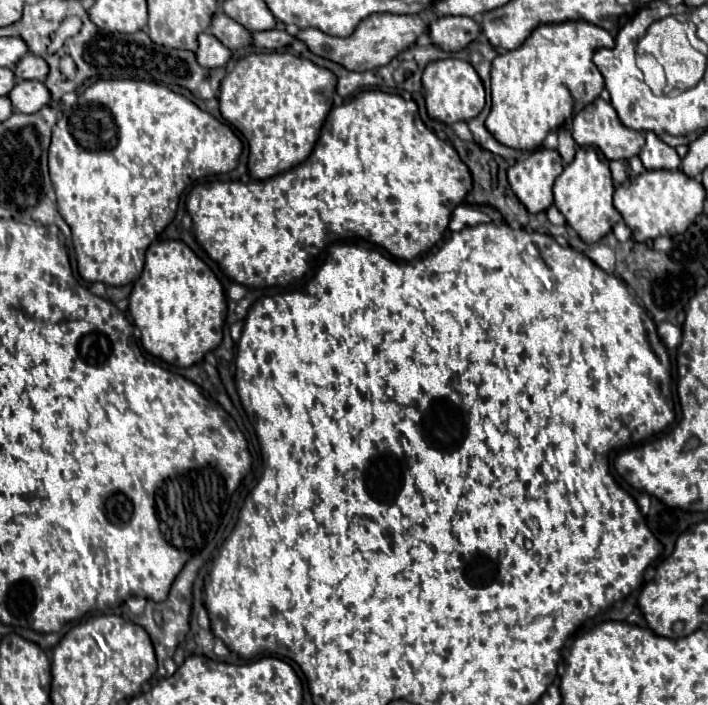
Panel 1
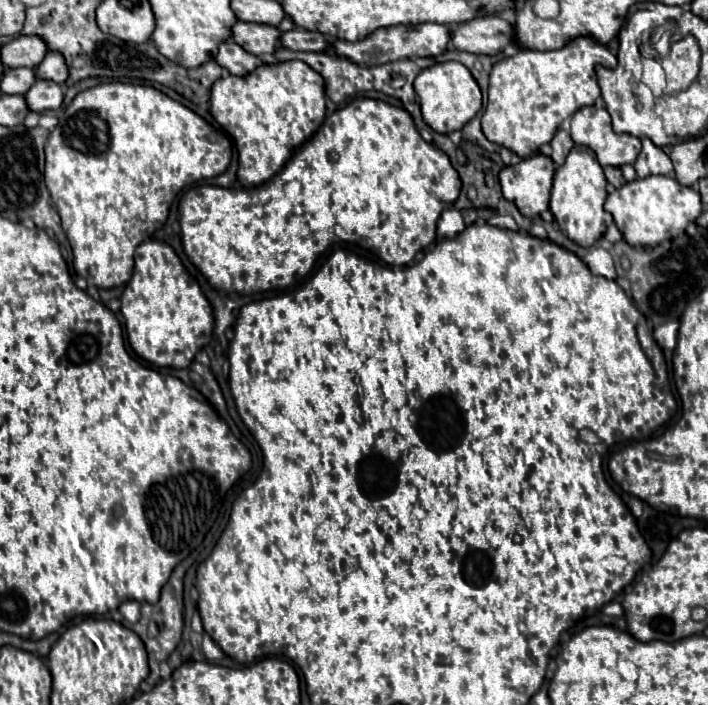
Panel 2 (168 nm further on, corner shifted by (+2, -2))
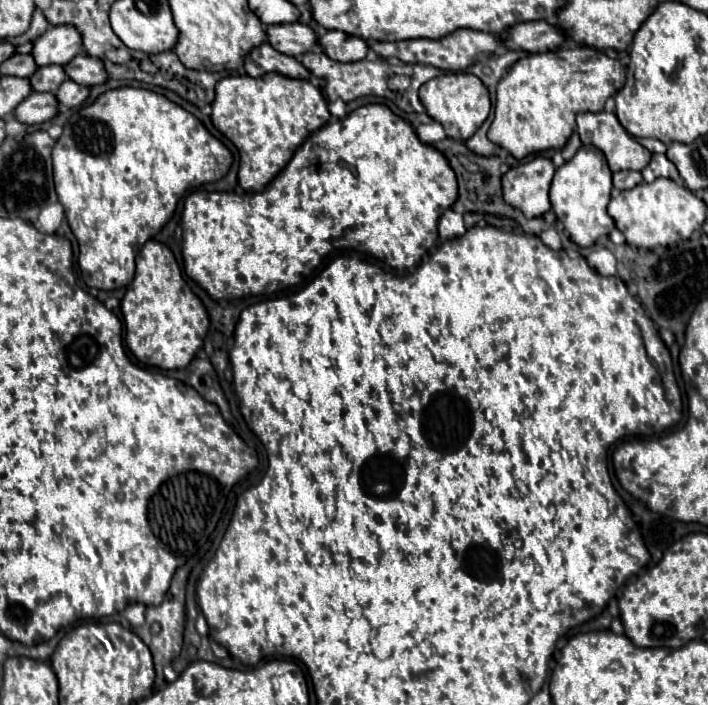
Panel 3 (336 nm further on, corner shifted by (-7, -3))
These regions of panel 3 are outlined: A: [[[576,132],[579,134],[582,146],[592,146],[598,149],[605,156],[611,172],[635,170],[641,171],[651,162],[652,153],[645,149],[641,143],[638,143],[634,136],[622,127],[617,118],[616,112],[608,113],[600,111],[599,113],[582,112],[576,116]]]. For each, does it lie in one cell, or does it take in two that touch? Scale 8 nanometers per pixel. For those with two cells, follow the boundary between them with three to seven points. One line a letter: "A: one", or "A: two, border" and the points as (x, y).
A: one

